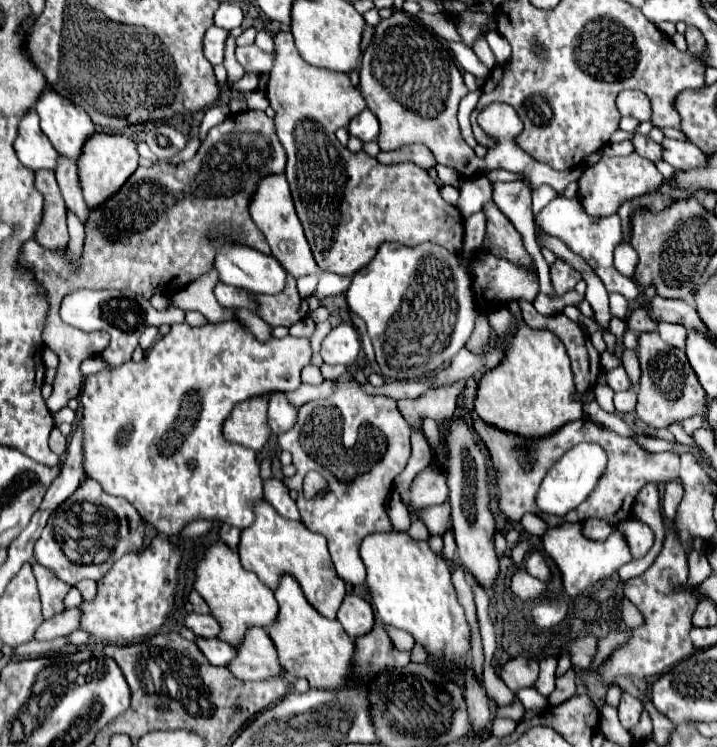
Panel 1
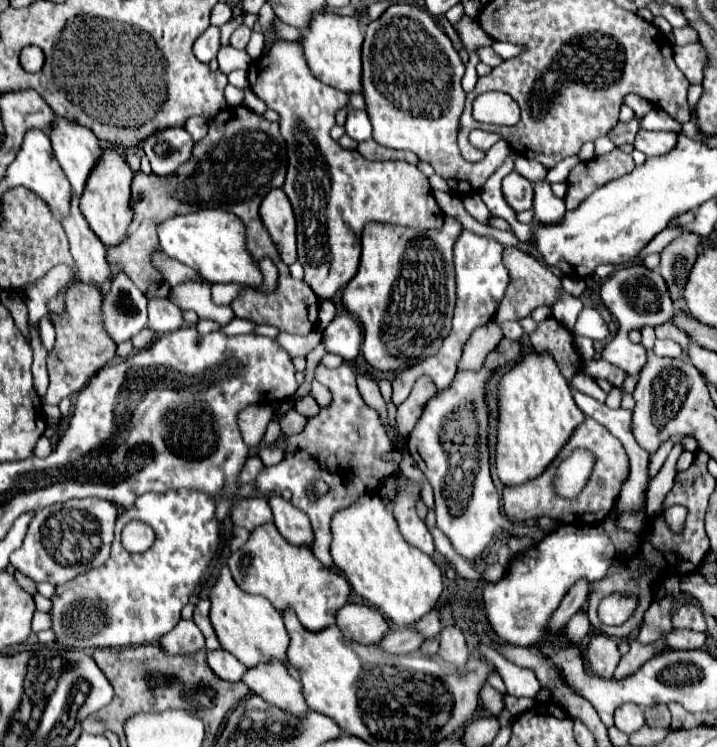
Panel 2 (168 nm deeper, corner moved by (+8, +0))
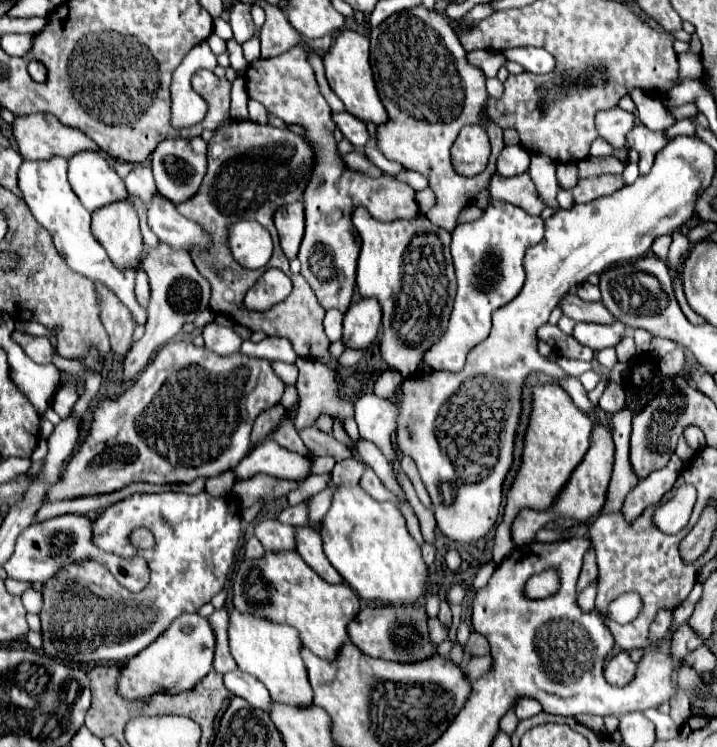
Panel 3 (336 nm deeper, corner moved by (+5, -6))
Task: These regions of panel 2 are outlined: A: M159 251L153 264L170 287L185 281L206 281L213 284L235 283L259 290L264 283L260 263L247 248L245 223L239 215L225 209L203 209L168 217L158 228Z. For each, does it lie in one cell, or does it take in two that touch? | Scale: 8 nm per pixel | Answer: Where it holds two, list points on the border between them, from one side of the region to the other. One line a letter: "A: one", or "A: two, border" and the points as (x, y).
A: two, border (161, 251), (185, 265), (189, 265), (203, 279)

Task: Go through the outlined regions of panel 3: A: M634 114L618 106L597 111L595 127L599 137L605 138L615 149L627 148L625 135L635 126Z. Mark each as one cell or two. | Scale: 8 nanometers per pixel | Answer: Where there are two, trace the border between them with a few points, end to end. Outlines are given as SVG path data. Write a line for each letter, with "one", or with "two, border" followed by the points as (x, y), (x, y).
A: one

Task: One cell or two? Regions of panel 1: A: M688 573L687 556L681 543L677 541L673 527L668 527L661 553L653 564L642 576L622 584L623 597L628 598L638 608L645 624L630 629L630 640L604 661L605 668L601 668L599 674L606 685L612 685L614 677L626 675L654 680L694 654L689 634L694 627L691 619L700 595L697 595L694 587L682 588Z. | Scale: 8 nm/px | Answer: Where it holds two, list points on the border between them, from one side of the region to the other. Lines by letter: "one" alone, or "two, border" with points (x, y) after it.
A: one

